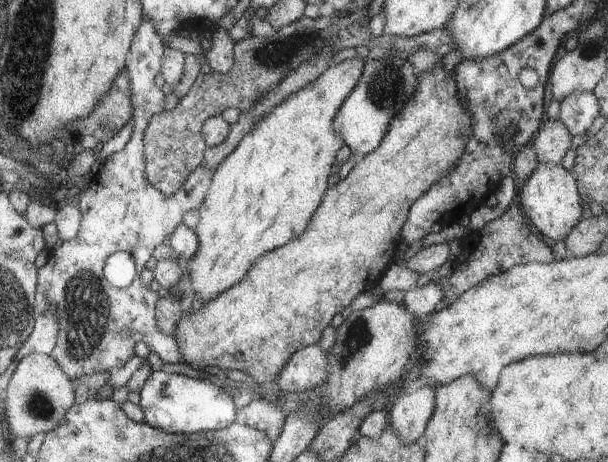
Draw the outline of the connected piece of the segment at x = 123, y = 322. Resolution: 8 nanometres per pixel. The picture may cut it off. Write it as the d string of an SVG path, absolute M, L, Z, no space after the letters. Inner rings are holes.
M147 20L142 21L142 26L137 32L137 38L130 50L130 63L127 64L127 72L130 76L131 98L134 101L133 131L129 141L123 150L109 154L103 159L103 169L93 176L88 187L78 192L78 207L82 214L82 223L75 238L63 241L57 250L51 250L47 262L39 267L38 296L35 299L34 308L39 314L48 311L53 305L60 318L60 331L58 332L57 346L51 351L54 357L70 379L83 378L95 373L107 372L110 368L123 368L129 358L133 356L131 342L131 328L135 330L135 340L142 340L149 349L155 350L167 365L174 369L178 365L183 366L184 356L175 336L166 335L158 329L155 322L155 304L158 304L159 296L155 291L145 288L139 282L139 274L142 266L151 258L155 248L166 242L170 234L183 223L184 214L191 209L198 209L212 188L213 175L216 168L205 165L195 168L193 174L187 178L185 186L181 187L174 195L164 195L157 187L154 187L146 177L146 160L144 155L144 136L147 125L153 115L164 113L166 95L155 83L155 75L159 74L164 57L164 41L154 26ZM117 250L130 252L137 264L138 273L135 280L127 287L119 288L109 284L103 276L103 266L108 256Z

